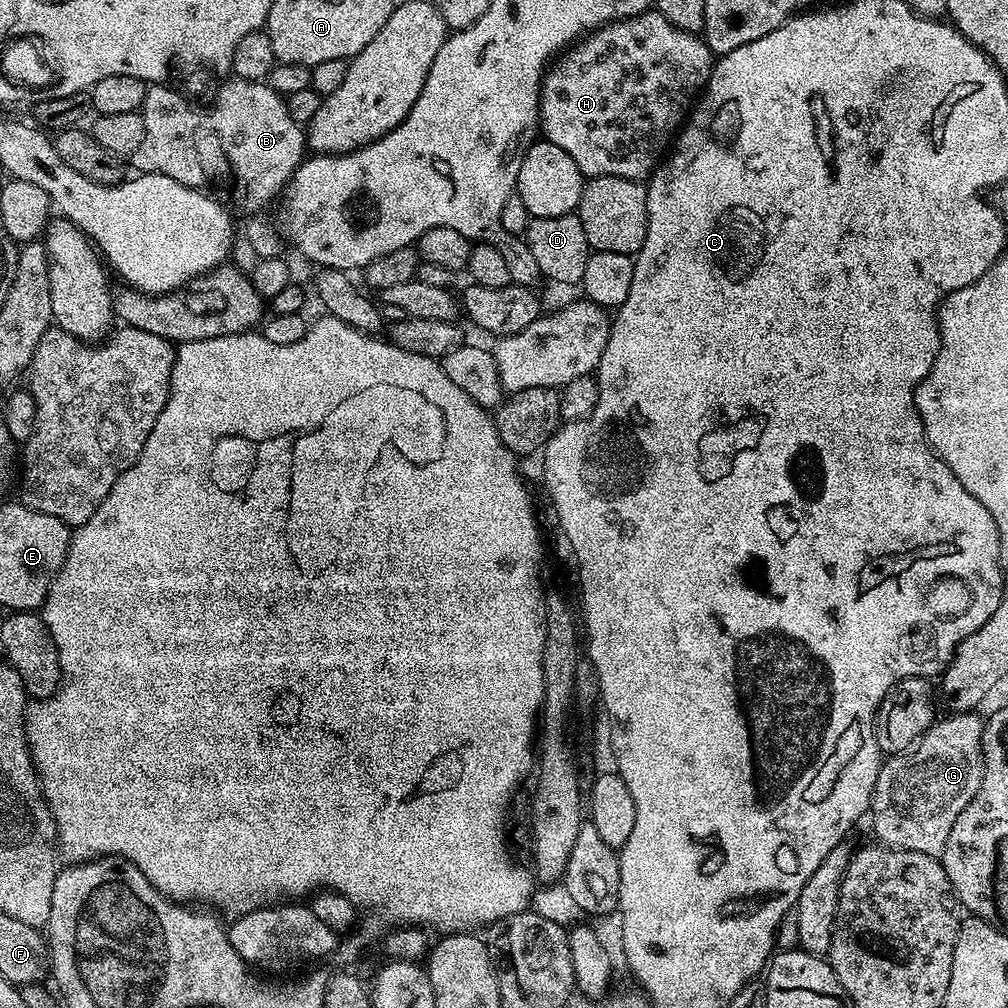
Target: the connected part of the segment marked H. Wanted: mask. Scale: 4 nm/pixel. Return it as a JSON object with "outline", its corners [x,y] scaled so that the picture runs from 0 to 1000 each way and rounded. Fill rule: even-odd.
{"outline":[[[644,10],[632,16],[622,16],[620,20],[608,20],[606,24],[599,24],[590,32],[584,32],[578,38],[570,41],[541,71],[540,80],[536,83],[536,131],[539,138],[550,141],[550,145],[558,145],[558,149],[562,149],[562,153],[565,153],[565,157],[569,157],[569,161],[573,161],[573,169],[580,177],[616,175],[626,179],[635,179],[642,176],[652,166],[656,156],[660,154],[659,146],[662,143],[664,146],[665,140],[672,134],[673,128],[676,126],[675,114],[678,113],[679,106],[681,106],[681,111],[685,101],[691,98],[692,92],[706,76],[707,66],[708,54],[697,39],[689,32],[673,30],[673,26],[666,24],[655,12]]]}

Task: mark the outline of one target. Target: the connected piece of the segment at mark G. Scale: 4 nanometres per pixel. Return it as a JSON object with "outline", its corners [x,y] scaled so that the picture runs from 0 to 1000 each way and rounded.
{"outline":[[[967,705],[950,706],[947,708],[938,709],[936,712],[930,713],[925,721],[921,723],[919,729],[912,735],[911,740],[904,744],[885,748],[874,757],[873,767],[869,773],[869,779],[865,785],[865,796],[863,799],[863,811],[865,810],[865,821],[869,824],[868,832],[872,834],[878,841],[890,841],[896,845],[910,845],[911,847],[919,847],[920,849],[936,850],[937,840],[942,831],[942,825],[946,823],[946,815],[950,815],[950,808],[954,808],[954,804],[958,804],[958,800],[968,791],[970,784],[974,780],[974,772],[976,771],[976,720],[977,715],[968,711]]]}

